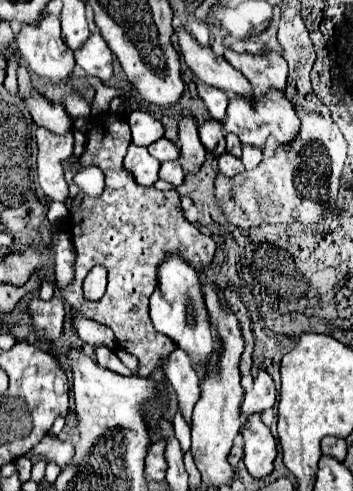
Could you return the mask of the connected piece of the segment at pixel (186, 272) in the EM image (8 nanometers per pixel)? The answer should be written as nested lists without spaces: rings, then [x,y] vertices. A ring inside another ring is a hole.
[[[170,256],[160,266],[158,286],[150,298],[150,318],[158,332],[172,338],[178,344],[178,348],[182,348],[190,356],[196,370],[200,368],[200,372],[204,372],[208,368],[208,362],[214,352],[214,334],[210,330],[210,316],[204,306],[204,294],[198,272],[190,264],[186,264],[186,260]],[[190,310],[192,310],[192,322],[188,322]]]

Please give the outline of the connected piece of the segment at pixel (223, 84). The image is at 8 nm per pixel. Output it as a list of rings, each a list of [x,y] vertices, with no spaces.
[[[178,28],[176,34],[180,40],[182,56],[186,64],[194,70],[198,80],[202,80],[212,88],[230,92],[232,96],[244,96],[244,98],[254,96],[248,80],[244,80],[244,76],[240,76],[240,72],[236,72],[236,68],[232,68],[224,58],[216,56],[212,48],[200,46],[198,40],[192,38],[188,32],[184,32],[182,28]]]

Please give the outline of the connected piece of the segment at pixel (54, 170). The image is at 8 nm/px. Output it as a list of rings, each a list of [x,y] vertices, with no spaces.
[[[38,126],[38,182],[42,192],[50,200],[66,200],[68,194],[68,184],[64,180],[64,170],[62,162],[72,156],[72,144],[74,136],[72,134],[54,134],[46,132],[46,128]]]

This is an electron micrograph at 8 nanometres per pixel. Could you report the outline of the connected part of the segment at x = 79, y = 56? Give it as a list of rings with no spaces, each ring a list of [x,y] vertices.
[[[92,34],[76,52],[76,64],[84,68],[86,74],[98,76],[100,80],[110,80],[112,76],[112,50],[106,46],[100,34]]]

